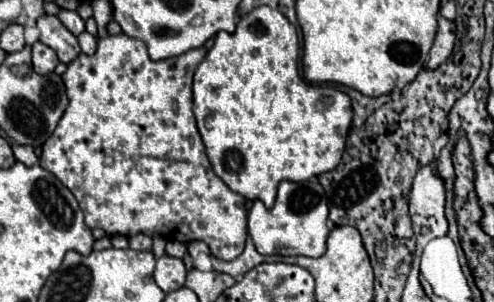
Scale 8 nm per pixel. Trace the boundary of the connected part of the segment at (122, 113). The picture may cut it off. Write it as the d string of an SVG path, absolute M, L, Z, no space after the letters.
M106 35L98 39L94 55L80 53L62 75L68 109L56 131L42 145L40 165L54 173L80 203L86 225L104 229L108 235L162 235L170 241L204 241L218 259L236 259L246 241L246 199L234 193L214 171L206 157L202 137L192 115L192 77L208 49L190 49L178 57L152 61L140 39Z

